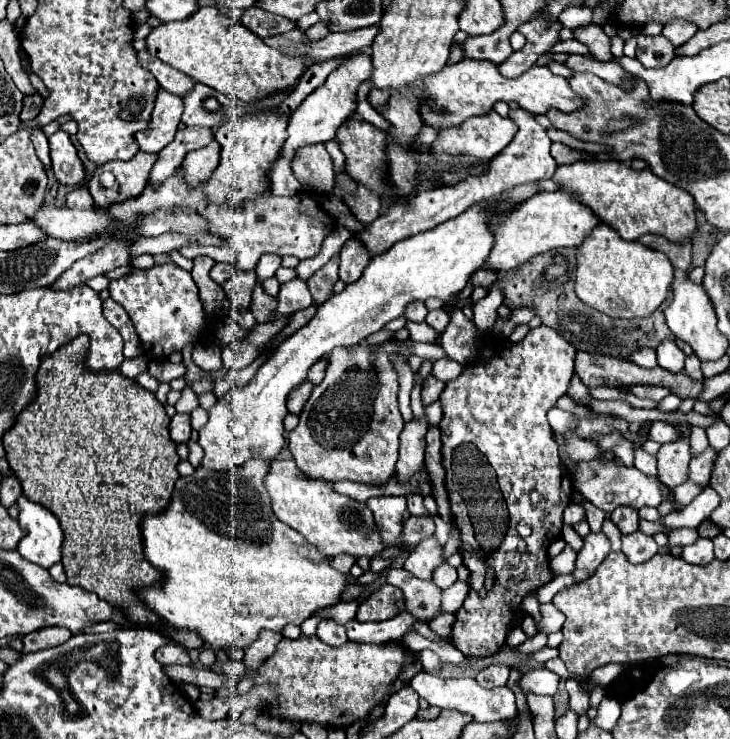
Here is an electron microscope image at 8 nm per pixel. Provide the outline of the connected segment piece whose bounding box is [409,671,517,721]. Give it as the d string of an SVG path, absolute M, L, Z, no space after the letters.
M417 673L409 685L419 693L419 697L427 699L429 705L437 705L441 709L457 709L461 713L471 715L475 721L499 721L517 715L515 709L515 695L509 687L497 689L483 689L475 679L443 679L439 675Z

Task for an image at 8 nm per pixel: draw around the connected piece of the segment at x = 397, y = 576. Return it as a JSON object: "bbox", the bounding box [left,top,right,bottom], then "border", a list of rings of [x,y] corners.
{"bbox":[385,569,441,621],"border":[[[387,569],[385,573],[387,583],[399,587],[405,593],[405,601],[407,601],[407,611],[417,617],[417,619],[425,619],[431,621],[433,617],[437,617],[441,613],[441,589],[429,579],[429,581],[421,581],[417,577],[413,577],[409,571],[405,569]]]}

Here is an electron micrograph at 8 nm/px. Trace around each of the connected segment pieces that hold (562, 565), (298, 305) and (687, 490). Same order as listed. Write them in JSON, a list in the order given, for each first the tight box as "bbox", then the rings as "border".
[{"bbox":[549,549,577,575],"border":[[[563,549],[557,557],[553,557],[549,561],[549,569],[553,569],[553,575],[563,575],[563,573],[571,573],[575,569],[575,557],[577,553],[573,549]]]},{"bbox":[275,279,313,317],"border":[[[293,279],[293,281],[283,283],[277,297],[279,297],[279,307],[277,307],[275,317],[295,313],[299,309],[305,309],[305,307],[313,305],[313,299],[311,299],[311,293],[307,289],[307,283],[301,281],[301,279]]]},{"bbox":[673,481,701,509],"border":[[[685,481],[683,485],[679,485],[679,487],[673,489],[673,495],[675,495],[675,501],[677,501],[679,509],[685,507],[685,505],[689,505],[699,493],[701,493],[701,487],[695,485],[695,483],[691,483],[691,481]]]}]

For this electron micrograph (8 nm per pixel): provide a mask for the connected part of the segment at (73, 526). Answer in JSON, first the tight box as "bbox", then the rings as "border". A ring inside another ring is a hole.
{"bbox":[3,335,179,627],"border":[[[79,335],[51,355],[41,357],[37,371],[37,395],[17,415],[13,427],[3,437],[7,463],[23,485],[23,493],[47,507],[63,529],[63,559],[67,583],[97,593],[103,601],[123,609],[135,625],[153,627],[163,619],[151,613],[133,593],[137,587],[153,585],[159,571],[145,561],[141,545],[141,517],[143,513],[163,511],[179,477],[179,455],[169,437],[169,415],[165,407],[143,389],[135,379],[113,371],[93,371],[85,365],[89,353],[89,337]]]}

